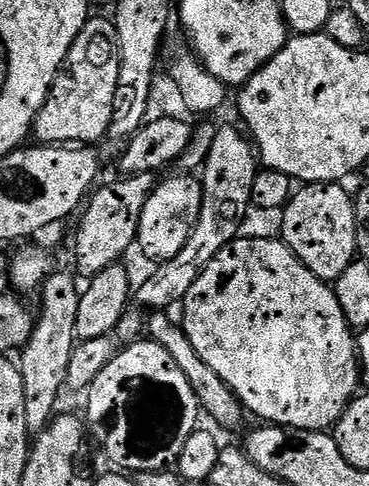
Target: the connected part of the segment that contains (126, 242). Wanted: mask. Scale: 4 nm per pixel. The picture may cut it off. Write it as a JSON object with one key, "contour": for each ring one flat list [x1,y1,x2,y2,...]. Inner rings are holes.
{"contour":[[153,174,136,175,122,181,126,183,116,184,114,191,106,187,103,191,93,192,94,200,92,195,90,208,78,227,78,263,84,270,97,273,117,264,121,255,135,246,142,210,155,190,154,179]]}

